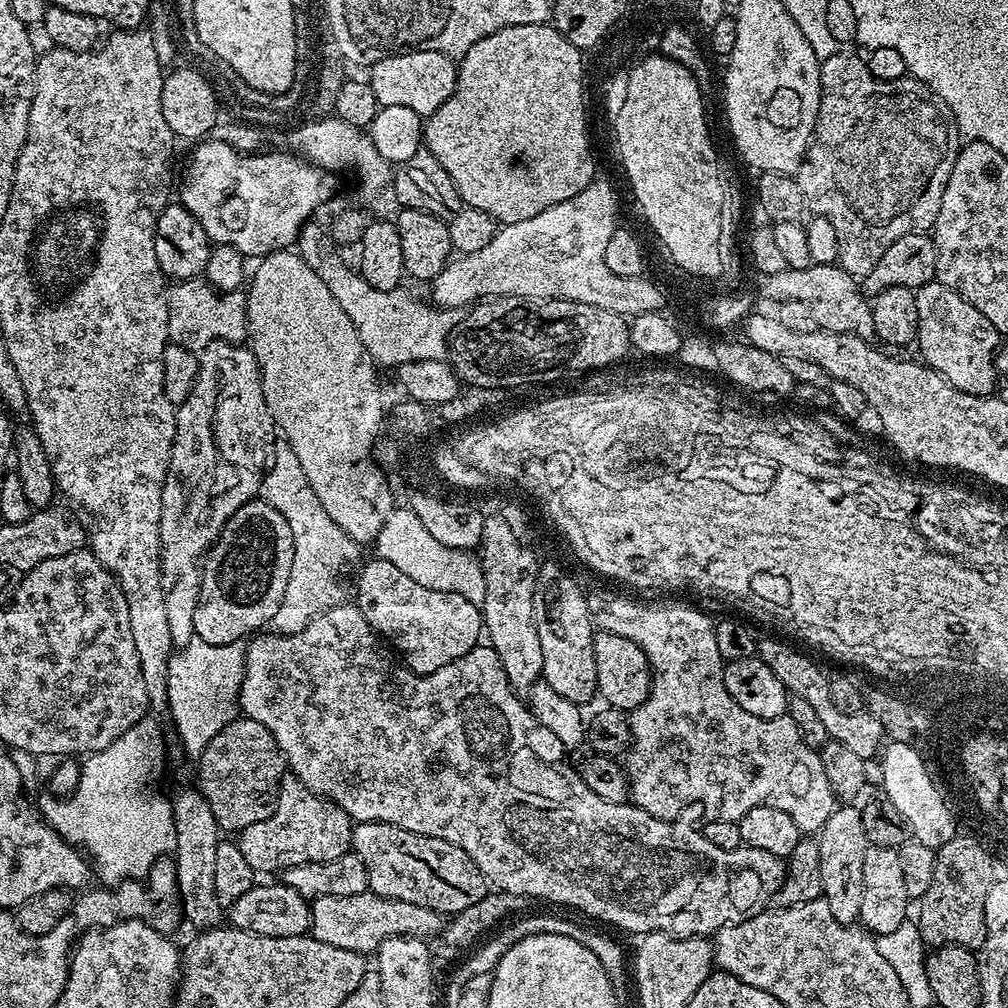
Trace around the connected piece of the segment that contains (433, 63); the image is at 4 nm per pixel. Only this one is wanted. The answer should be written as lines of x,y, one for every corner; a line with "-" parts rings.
405,50
395,54
384,54
366,76
368,85
374,90
374,98
380,106
406,106
422,118
430,117
450,94
456,85
457,61
453,57
434,50

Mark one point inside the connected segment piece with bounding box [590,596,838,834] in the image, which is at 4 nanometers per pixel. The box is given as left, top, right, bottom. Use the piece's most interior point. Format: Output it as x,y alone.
691,743

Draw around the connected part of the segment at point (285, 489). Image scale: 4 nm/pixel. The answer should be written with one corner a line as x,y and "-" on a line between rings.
283,438
275,441
258,496
274,506
274,510
286,518
286,526
290,526
290,534
294,538
294,566
290,566
290,574
294,578
308,576
308,604
316,608
312,610
345,603
344,576
340,571
355,558
357,541
351,540
340,529
338,522
326,514
322,502
318,502
318,494
314,494
314,490
310,490
310,482
306,482
306,473
298,463
298,454
294,454

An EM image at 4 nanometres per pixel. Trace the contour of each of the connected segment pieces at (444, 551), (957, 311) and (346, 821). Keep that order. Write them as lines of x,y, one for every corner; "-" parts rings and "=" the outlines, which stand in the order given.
393,507
386,518
382,530
378,530
374,541
375,555
386,562
394,562
402,574
414,578
421,586
430,586
430,590
446,590
454,594
462,594
462,598
470,598
470,602
483,605
486,594
484,571
480,568
480,561
471,551
463,552
442,546
430,535
430,530
422,526
418,514
414,514
411,507
=
939,282
915,289
918,302
918,330
915,343
920,344
919,359
932,368
950,386
975,396
990,396
997,391
996,353
1002,337
987,318
966,298
=
286,774
280,783
278,806
266,822
254,822
254,826
246,826
239,833
238,843
246,862
250,862
253,873
285,872
290,866
302,866
302,862
330,862
330,858
338,858
350,851
352,846
352,817
343,812
333,800
326,800
316,792
311,792
297,776

